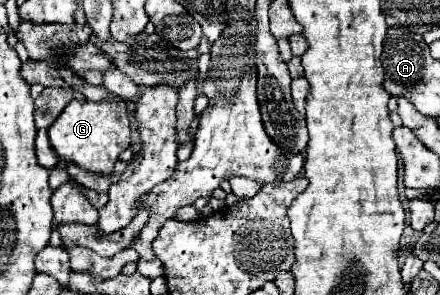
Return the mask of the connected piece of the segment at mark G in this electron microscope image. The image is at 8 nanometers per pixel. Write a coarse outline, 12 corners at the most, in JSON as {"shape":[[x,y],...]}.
{"shape":[[71,100],[47,134],[59,162],[107,176],[131,144],[125,102]]}

